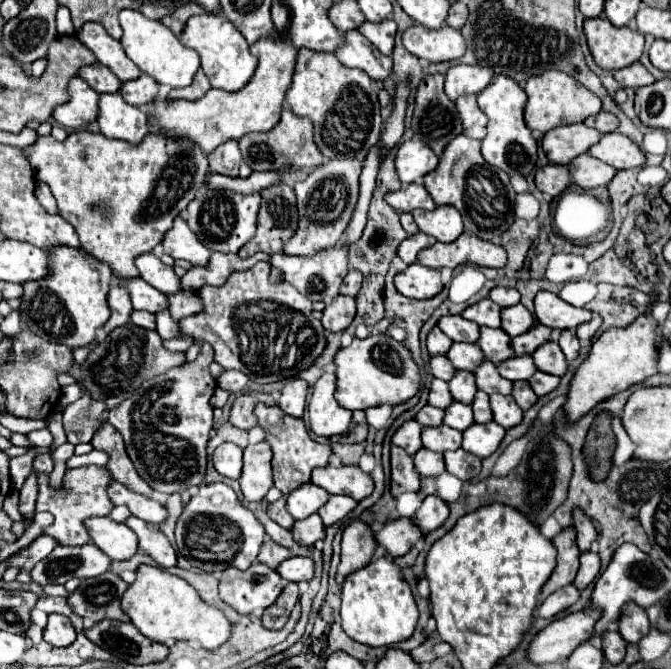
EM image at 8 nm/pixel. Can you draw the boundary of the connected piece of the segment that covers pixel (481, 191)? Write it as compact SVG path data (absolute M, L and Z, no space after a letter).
M460 134L446 146L440 164L434 172L426 174L424 186L436 206L454 206L462 214L464 232L478 236L482 240L494 240L504 234L514 222L514 188L510 184L508 174L502 170L494 170L488 162L484 162L480 154L480 140L472 140L466 134Z

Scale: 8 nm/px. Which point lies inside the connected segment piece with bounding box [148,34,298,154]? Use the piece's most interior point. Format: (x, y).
(218, 117)

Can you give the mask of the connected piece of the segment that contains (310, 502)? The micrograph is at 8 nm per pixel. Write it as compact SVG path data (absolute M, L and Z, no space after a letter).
M308 482L290 494L286 498L286 504L288 504L288 512L296 520L302 520L308 518L310 514L316 514L328 502L328 498L330 494L324 488Z

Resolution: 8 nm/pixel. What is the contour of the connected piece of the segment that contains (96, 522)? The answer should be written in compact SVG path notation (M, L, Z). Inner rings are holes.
M90 518L86 520L86 528L90 530L92 542L104 550L110 560L124 562L138 552L138 538L126 524L110 518Z

